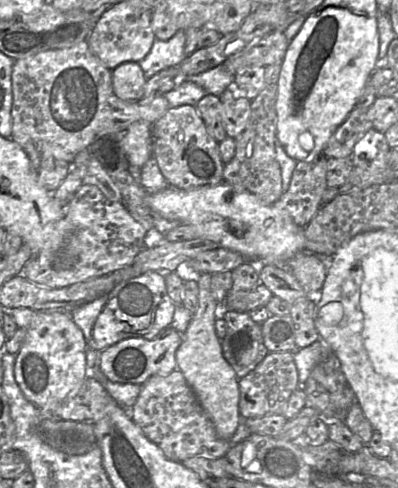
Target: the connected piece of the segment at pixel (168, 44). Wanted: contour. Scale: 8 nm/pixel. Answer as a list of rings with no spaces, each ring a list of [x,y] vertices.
[[[179,30],[167,41],[155,38],[149,53],[139,62],[145,78],[148,80],[164,69],[179,65],[186,57],[185,41],[184,30]]]

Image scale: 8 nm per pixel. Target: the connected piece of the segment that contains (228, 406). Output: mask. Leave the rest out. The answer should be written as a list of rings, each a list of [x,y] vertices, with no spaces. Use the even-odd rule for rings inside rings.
[[[198,273],[198,307],[187,330],[182,334],[182,342],[176,351],[176,362],[177,369],[183,374],[200,405],[212,420],[217,435],[230,441],[240,422],[239,379],[224,358],[221,340],[215,332],[217,301],[211,292],[211,274],[213,273]]]

